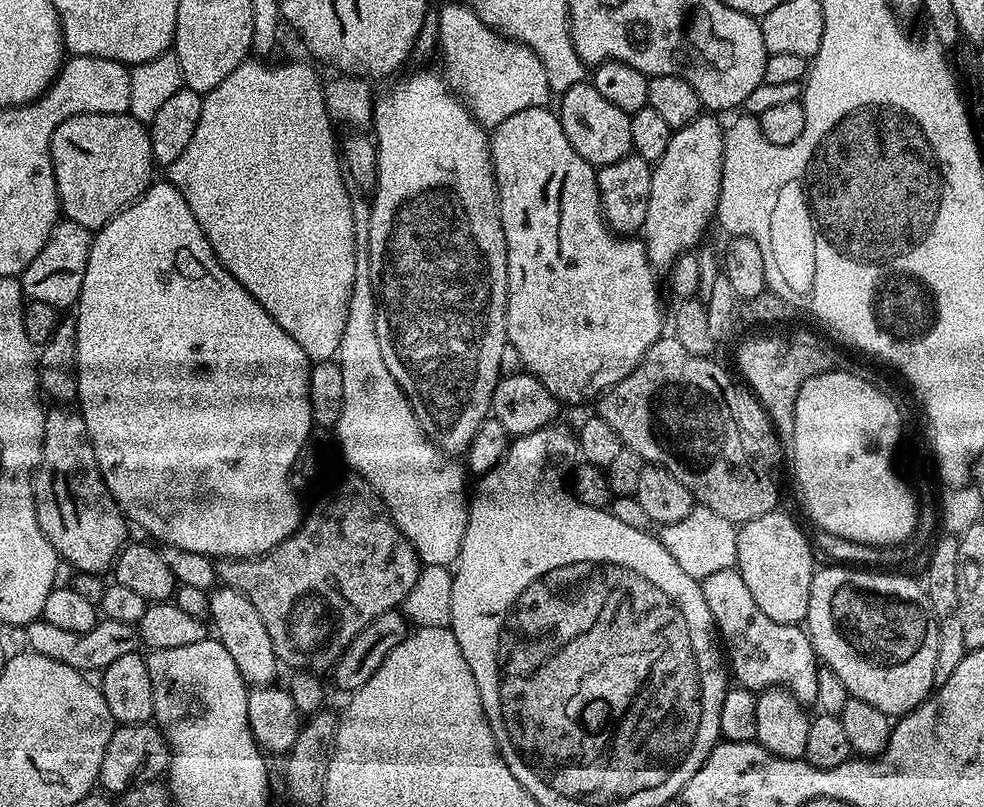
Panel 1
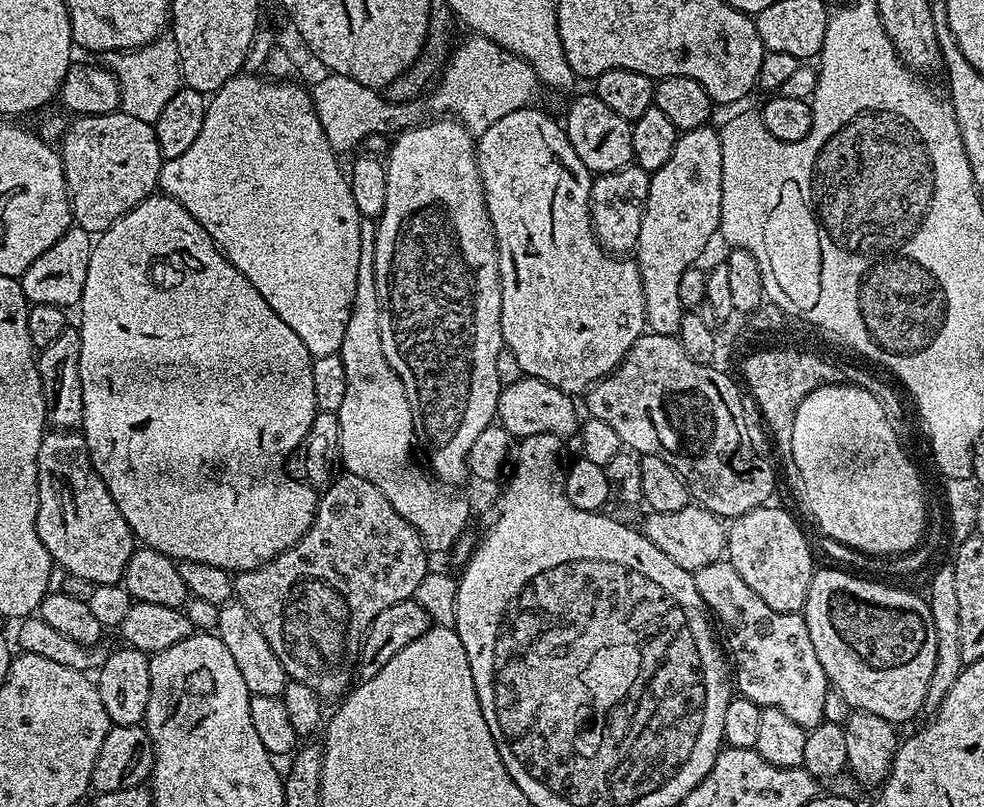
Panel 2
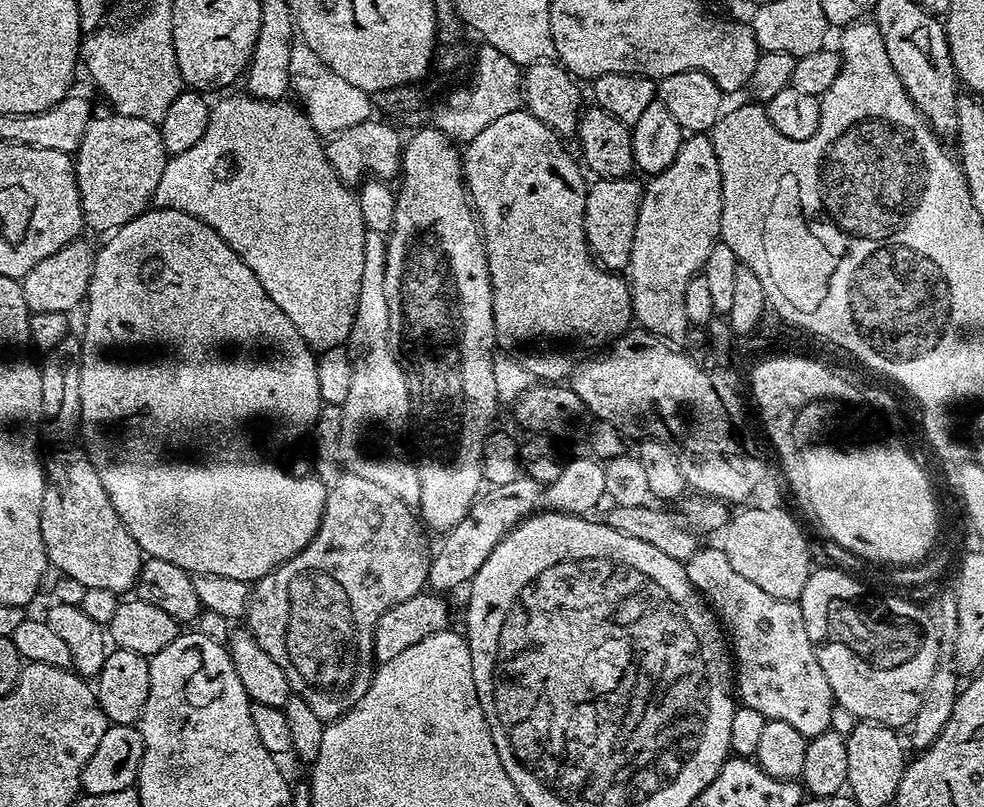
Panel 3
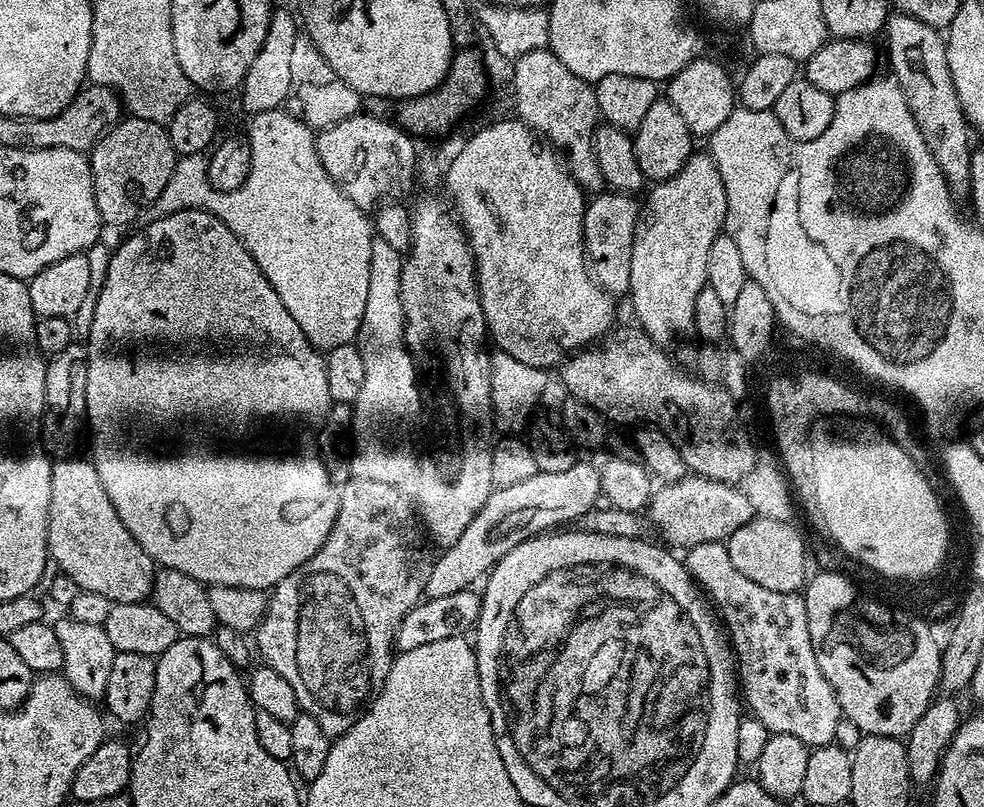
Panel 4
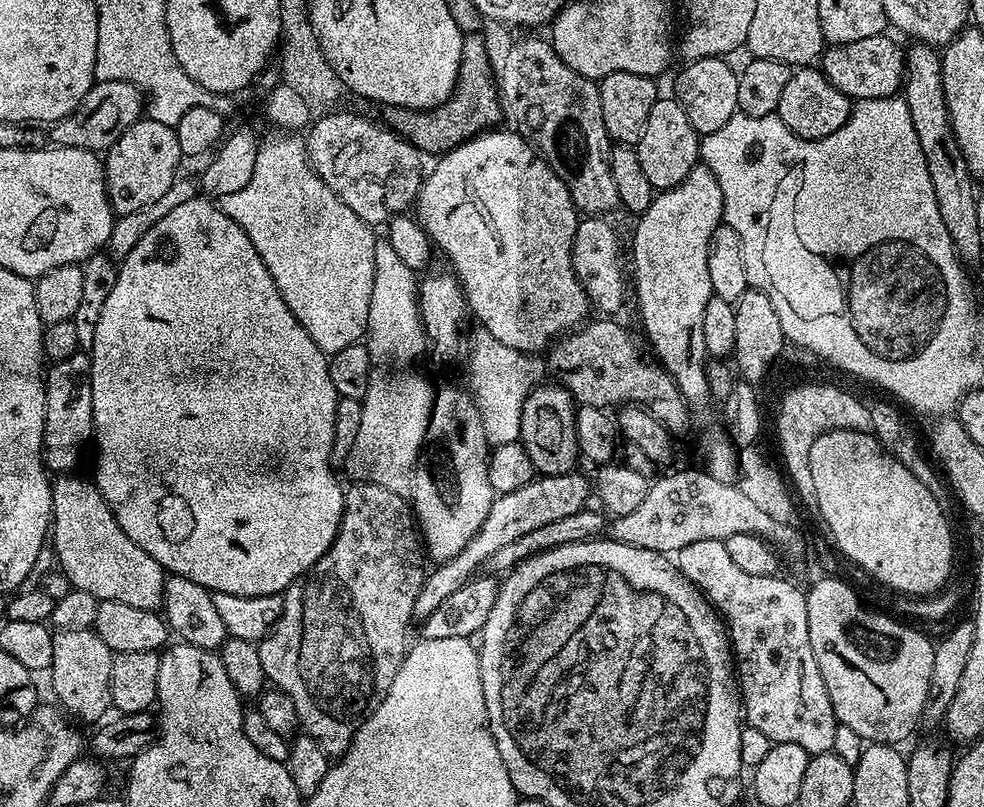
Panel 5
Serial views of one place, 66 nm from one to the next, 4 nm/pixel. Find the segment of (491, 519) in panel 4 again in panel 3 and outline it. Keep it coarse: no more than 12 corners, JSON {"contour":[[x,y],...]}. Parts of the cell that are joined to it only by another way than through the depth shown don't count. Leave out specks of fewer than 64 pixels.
{"contour":[[572,460],[543,484],[489,491],[435,549],[427,587],[467,585],[531,512],[592,512],[604,464]]}

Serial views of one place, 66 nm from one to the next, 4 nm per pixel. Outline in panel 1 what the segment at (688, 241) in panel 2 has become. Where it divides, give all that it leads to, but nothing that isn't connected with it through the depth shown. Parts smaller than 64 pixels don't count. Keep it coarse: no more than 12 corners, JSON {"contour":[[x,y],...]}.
{"contour":[[701,114],[655,161],[642,239],[671,269],[716,216],[725,125]]}

